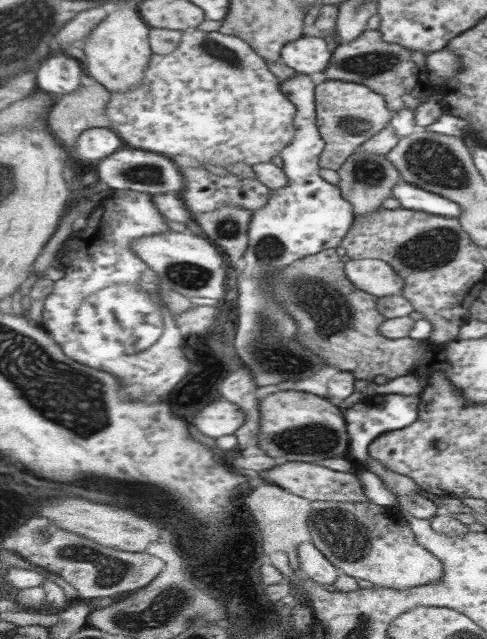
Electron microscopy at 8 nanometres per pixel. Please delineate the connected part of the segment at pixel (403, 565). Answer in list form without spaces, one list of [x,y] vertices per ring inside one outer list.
[[[370,500],[354,502],[312,501],[312,506],[312,512],[309,516],[309,529],[313,538],[312,541],[316,545],[316,548],[318,548],[318,550],[320,550],[320,552],[322,552],[322,554],[332,562],[332,564],[342,570],[342,573],[353,576],[354,578],[368,580],[374,585],[397,588],[403,591],[406,591],[408,588],[414,588],[414,586],[422,586],[422,584],[434,584],[436,580],[440,580],[440,578],[442,578],[442,574],[444,574],[444,566],[442,566],[442,562],[440,562],[432,552],[429,552],[425,546],[421,546],[416,542],[416,536],[414,536],[414,532],[412,532],[410,526],[406,523],[404,516],[398,510],[395,511],[393,507],[380,506]]]

